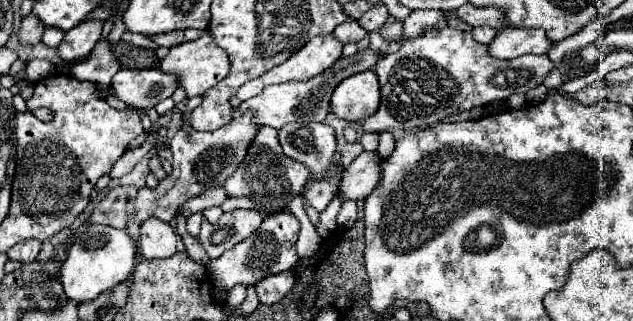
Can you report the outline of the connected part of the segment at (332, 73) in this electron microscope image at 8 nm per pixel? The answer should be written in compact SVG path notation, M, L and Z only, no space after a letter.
M365 48L361 52L355 52L349 58L341 56L339 62L335 62L335 66L331 66L331 70L325 70L323 74L317 74L315 78L307 78L305 82L283 82L283 84L267 86L259 96L245 100L239 108L235 108L233 118L239 118L243 112L253 110L257 124L271 126L271 128L277 128L277 130L281 126L285 126L287 122L325 122L325 118L329 114L331 94L339 86L339 82L343 82L345 78L349 78L357 72L371 70L381 58L383 58L381 52L377 52L373 48Z

